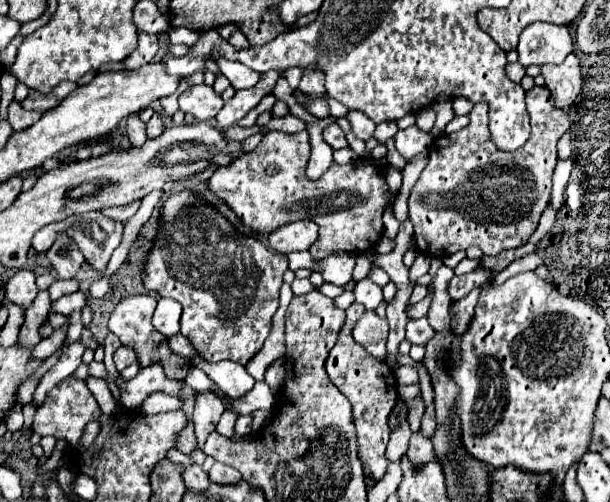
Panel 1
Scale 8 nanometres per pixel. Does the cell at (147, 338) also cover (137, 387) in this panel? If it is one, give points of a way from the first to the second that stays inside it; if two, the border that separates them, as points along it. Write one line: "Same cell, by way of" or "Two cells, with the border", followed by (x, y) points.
Two cells, with the border (141, 368), (159, 364), (168, 380), (182, 382)

